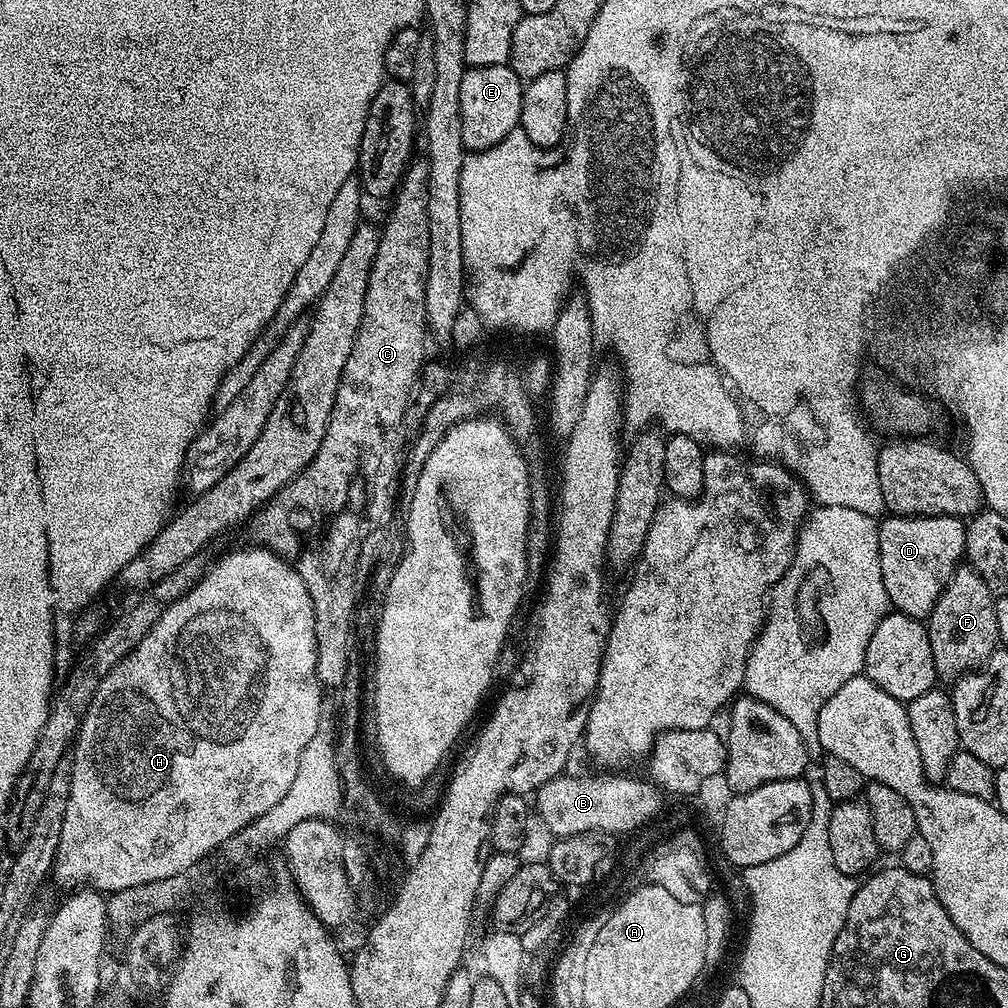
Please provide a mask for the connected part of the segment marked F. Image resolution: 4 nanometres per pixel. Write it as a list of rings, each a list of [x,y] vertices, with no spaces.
[[[971,566],[957,567],[934,610],[926,617],[930,650],[937,677],[941,681],[955,682],[975,673],[997,651],[1000,635],[996,602],[997,597],[993,596],[990,586],[982,582],[980,575]]]

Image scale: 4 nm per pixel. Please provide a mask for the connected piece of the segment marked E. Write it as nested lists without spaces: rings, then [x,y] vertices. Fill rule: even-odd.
[[[508,64],[469,67],[462,78],[462,142],[465,149],[480,152],[517,131],[522,114],[524,84]]]

